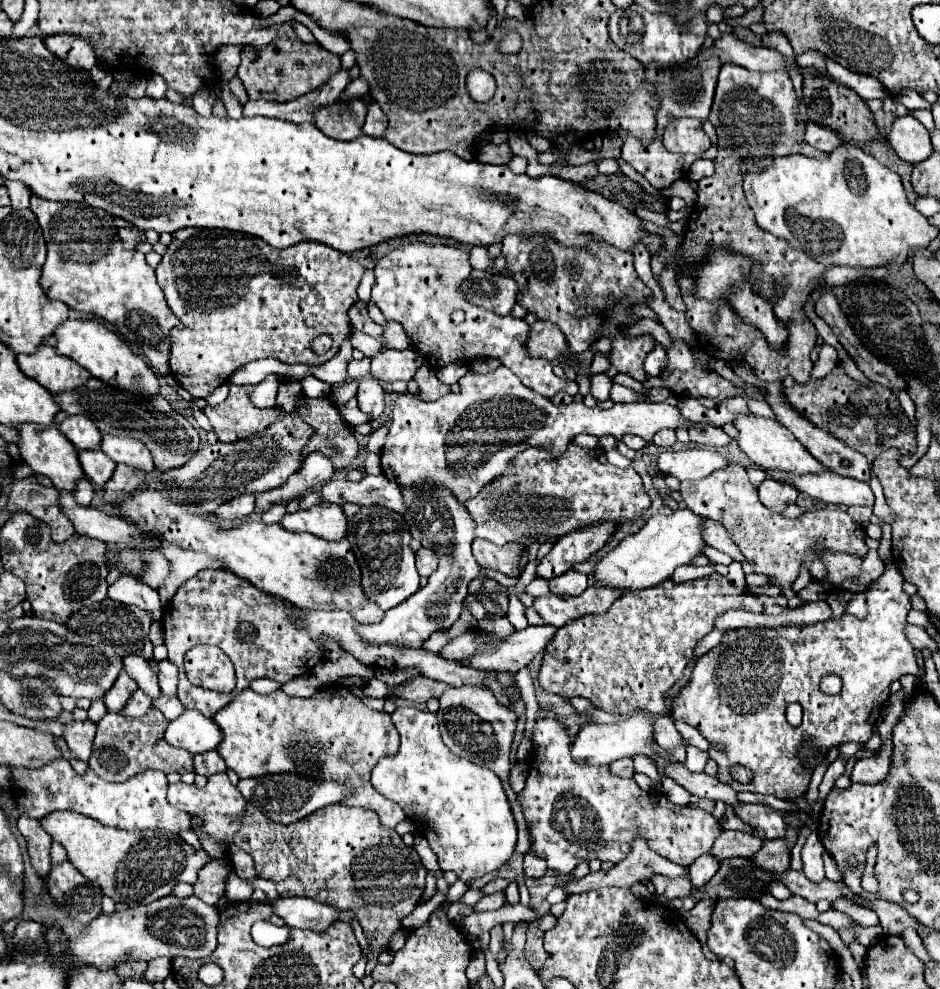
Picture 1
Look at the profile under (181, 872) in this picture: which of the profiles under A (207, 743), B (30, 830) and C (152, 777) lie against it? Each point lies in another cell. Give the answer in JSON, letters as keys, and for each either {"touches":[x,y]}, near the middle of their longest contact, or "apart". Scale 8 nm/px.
{"A":"apart","B":{"touches":[45,831]},"C":{"touches":[109,825]}}

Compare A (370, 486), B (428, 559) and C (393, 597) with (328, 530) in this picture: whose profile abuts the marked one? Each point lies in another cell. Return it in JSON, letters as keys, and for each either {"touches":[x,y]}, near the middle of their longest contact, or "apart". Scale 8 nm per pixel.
{"A":{"touches":[331,503]},"B":"apart","C":{"touches":[346,526]}}

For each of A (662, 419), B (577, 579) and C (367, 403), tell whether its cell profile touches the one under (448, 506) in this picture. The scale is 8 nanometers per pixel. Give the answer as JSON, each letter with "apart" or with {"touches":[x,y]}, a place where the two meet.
{"A":{"touches":[439,488]},"B":"apart","C":"apart"}

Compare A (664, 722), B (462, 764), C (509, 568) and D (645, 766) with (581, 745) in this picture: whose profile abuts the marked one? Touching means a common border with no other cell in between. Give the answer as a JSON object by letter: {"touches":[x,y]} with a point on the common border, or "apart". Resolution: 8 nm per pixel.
{"A":{"touches":[655,732]},"B":"apart","C":"apart","D":{"touches":[643,754]}}

